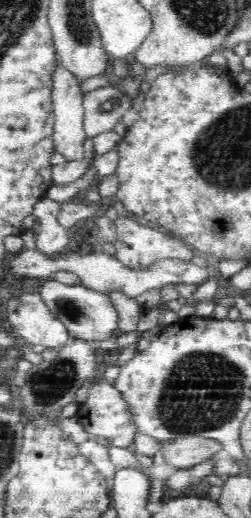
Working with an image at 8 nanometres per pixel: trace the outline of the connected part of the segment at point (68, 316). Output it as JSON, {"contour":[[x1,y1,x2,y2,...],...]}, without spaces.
{"contour":[[45,280,40,283,39,294,45,302,50,315,63,324,69,340,80,339,96,343,109,339,117,333,117,316,115,310,108,303,107,296,85,285,65,285]]}

